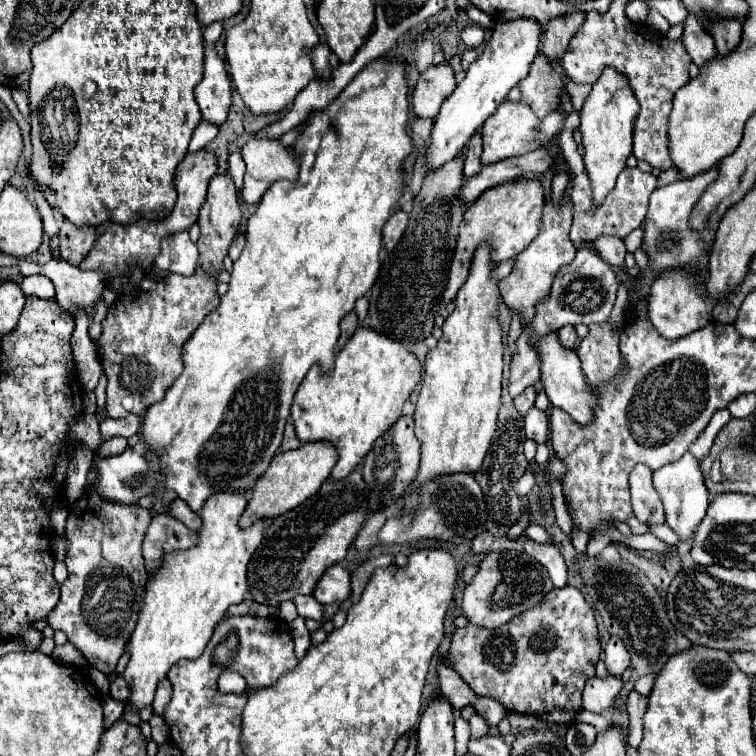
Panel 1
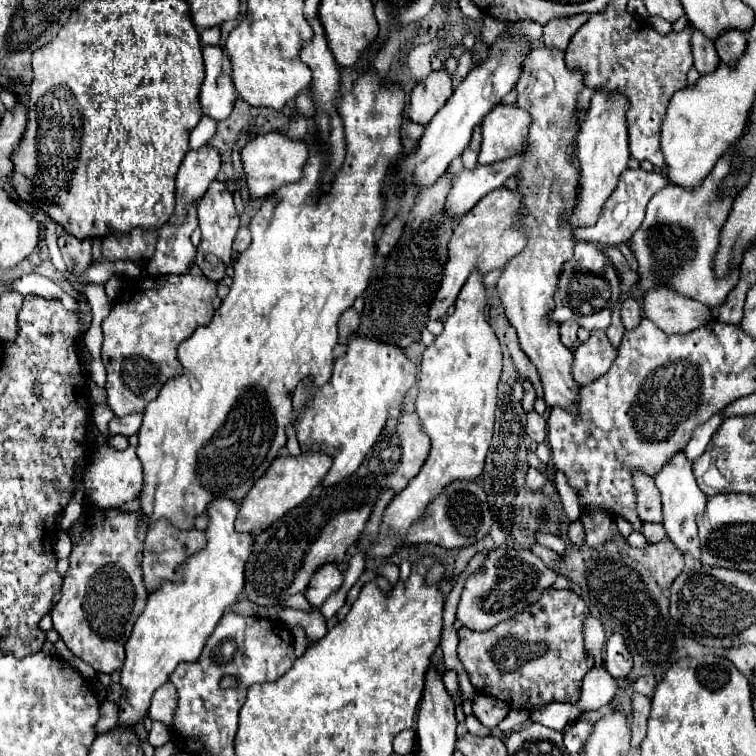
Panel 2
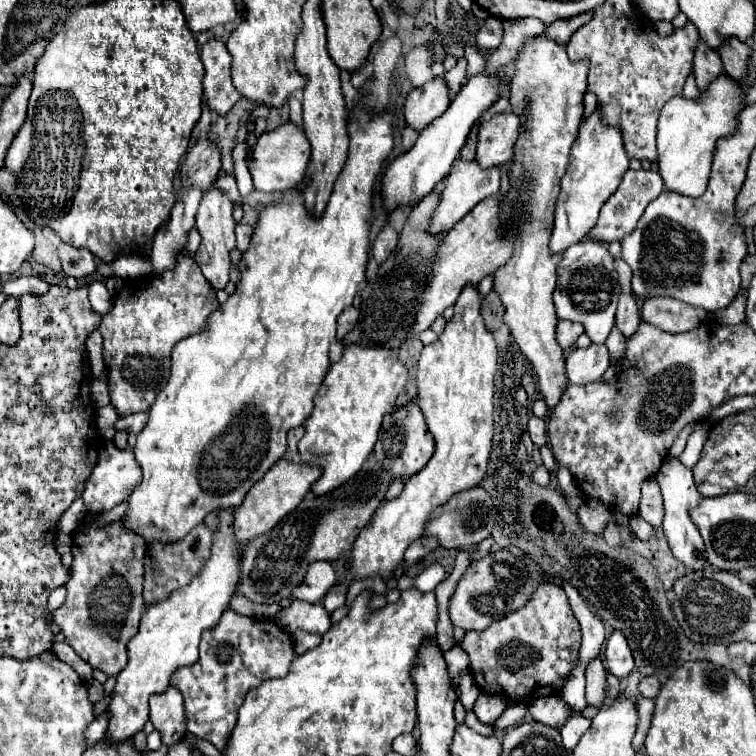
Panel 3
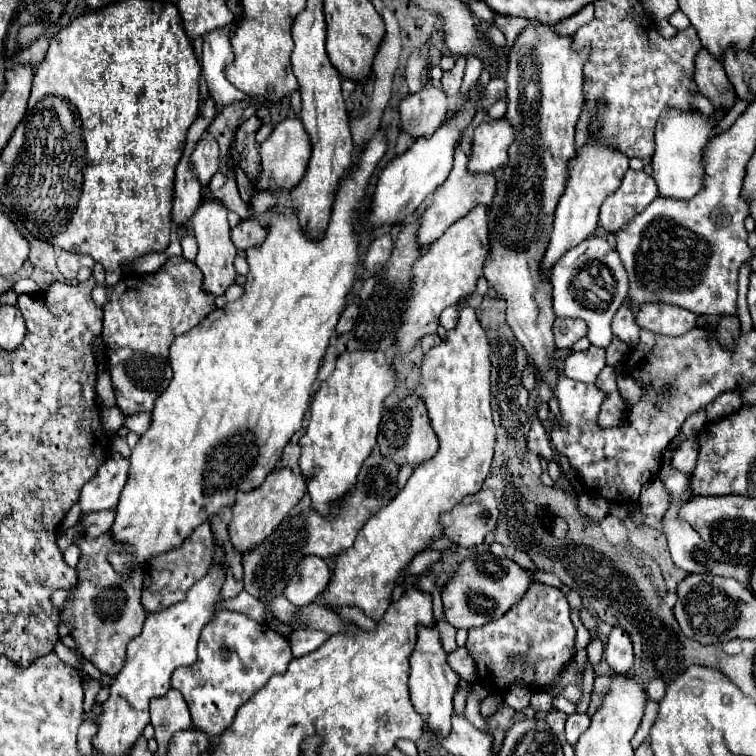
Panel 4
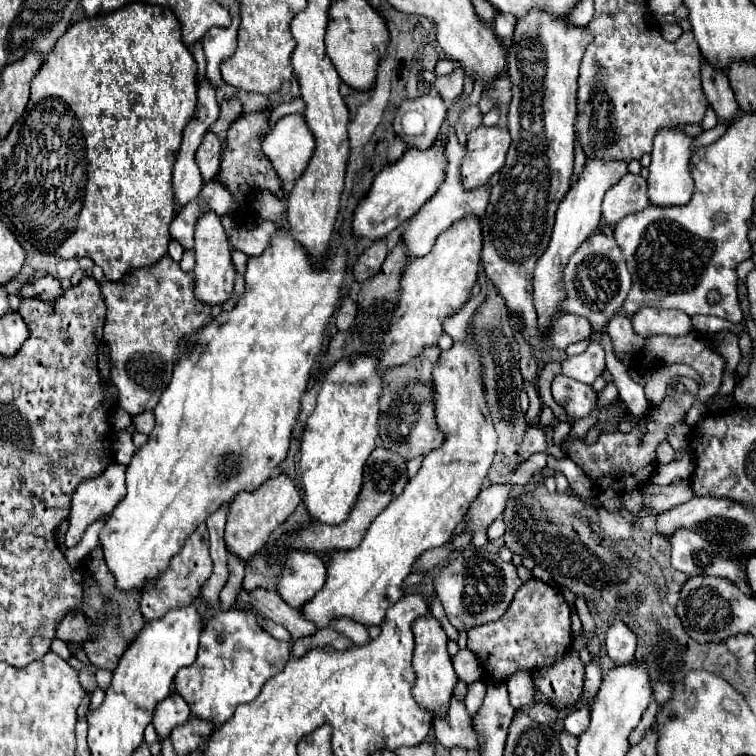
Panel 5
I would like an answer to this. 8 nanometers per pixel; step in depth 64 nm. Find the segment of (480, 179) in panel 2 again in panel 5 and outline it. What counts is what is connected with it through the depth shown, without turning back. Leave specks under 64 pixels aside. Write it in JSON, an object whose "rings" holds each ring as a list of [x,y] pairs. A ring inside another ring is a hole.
{"rings":[[[452,132],[450,134],[450,142],[446,146],[446,176],[444,176],[444,182],[442,186],[436,190],[436,194],[420,208],[420,212],[408,220],[408,224],[402,228],[402,234],[400,234],[400,240],[404,242],[406,246],[406,256],[412,260],[412,258],[420,258],[420,256],[426,256],[434,244],[436,244],[436,238],[446,232],[452,224],[456,224],[458,220],[464,220],[468,216],[476,216],[476,218],[482,218],[484,212],[486,212],[486,204],[488,204],[488,194],[490,194],[490,188],[488,186],[480,186],[472,192],[466,192],[462,186],[460,186],[460,158],[464,156],[464,146],[460,146],[460,142],[456,140],[456,134]]]}

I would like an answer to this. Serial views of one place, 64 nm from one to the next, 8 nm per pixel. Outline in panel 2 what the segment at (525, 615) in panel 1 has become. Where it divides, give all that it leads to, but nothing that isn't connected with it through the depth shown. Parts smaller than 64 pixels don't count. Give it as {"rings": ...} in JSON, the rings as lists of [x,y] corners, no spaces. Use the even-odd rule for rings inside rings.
{"rings":[[[550,586],[536,604],[496,628],[486,632],[460,628],[458,658],[478,692],[508,700],[512,708],[534,710],[554,700],[576,704],[582,678],[594,666],[594,660],[584,654],[582,620],[586,612],[588,606],[574,592]]]}

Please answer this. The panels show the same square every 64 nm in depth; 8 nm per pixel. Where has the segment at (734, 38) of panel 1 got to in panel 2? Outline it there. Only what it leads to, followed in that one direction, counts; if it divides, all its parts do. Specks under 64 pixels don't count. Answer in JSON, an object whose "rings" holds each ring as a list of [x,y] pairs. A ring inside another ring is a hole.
{"rings":[[[738,30],[724,32],[716,40],[716,50],[722,64],[736,64],[736,60],[744,54],[744,48],[746,48],[746,36]]]}

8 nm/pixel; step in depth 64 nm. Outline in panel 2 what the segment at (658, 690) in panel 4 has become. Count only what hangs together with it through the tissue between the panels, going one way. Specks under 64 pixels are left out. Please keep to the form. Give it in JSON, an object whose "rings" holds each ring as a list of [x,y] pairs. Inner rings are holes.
{"rings":[[[644,676],[644,678],[638,678],[634,682],[634,690],[644,694],[644,696],[648,696],[648,698],[652,698],[654,688],[656,688],[656,678],[654,676]]]}

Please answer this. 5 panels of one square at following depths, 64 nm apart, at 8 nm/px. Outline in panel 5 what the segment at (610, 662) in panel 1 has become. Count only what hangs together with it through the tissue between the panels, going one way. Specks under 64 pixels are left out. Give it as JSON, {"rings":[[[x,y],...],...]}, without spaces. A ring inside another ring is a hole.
{"rings":[[[614,620],[614,624],[606,632],[606,652],[614,664],[626,664],[634,660],[636,650],[636,636],[634,632],[622,622]]]}

